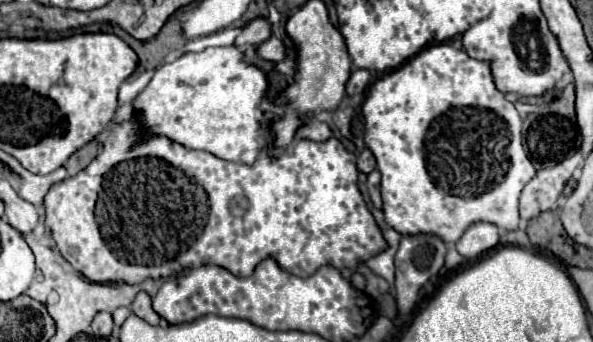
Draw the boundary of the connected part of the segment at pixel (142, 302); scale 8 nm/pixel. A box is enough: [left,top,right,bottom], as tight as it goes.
[132,292,160,324]

